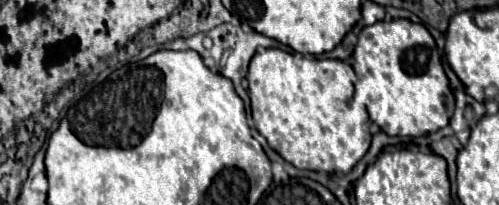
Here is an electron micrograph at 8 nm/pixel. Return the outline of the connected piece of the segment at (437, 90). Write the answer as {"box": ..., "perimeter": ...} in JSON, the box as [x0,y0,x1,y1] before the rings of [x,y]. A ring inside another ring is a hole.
{"box":[352,18,454,136],"perimeter":[[[396,18],[396,20],[382,20],[372,26],[366,26],[360,32],[358,44],[354,48],[352,68],[358,78],[354,98],[358,98],[366,104],[372,122],[376,122],[386,134],[390,134],[390,136],[424,136],[424,134],[432,134],[432,132],[448,126],[448,120],[454,112],[450,80],[444,72],[438,46],[424,24]]]}

